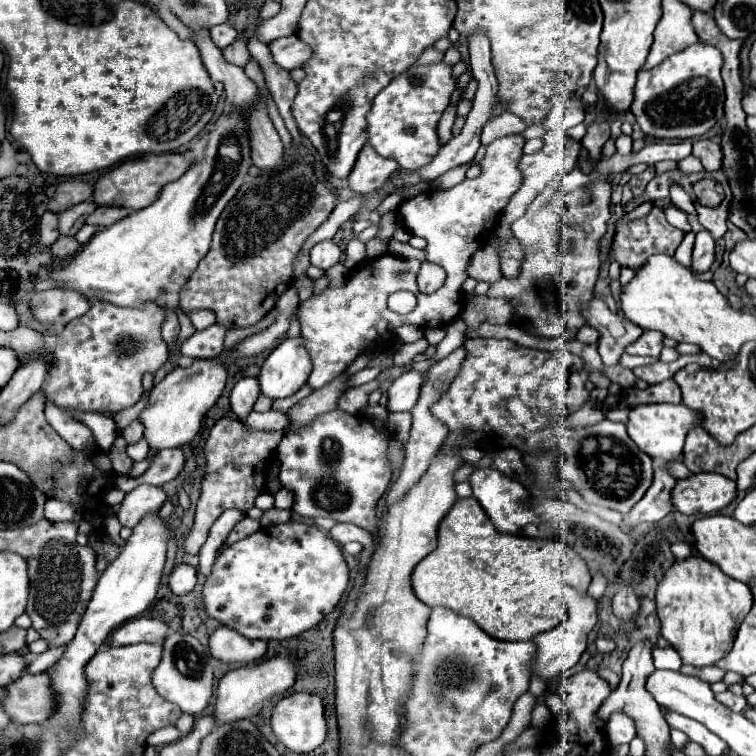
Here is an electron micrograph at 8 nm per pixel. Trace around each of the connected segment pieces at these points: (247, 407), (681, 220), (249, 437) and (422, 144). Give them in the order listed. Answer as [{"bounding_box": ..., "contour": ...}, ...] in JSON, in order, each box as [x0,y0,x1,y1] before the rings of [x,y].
[{"bounding_box":[231,377,259,419],"contour":[[[243,377],[241,381],[237,381],[237,385],[231,391],[231,411],[239,419],[245,419],[251,413],[257,397],[259,397],[257,377]]]},{"bounding_box":[657,203,691,233],"contour":[[[657,203],[660,207],[663,208],[666,220],[673,225],[674,227],[677,227],[681,229],[684,233],[688,233],[691,231],[691,226],[688,223],[687,214],[683,211],[677,209],[674,206],[663,205],[663,203]]]},{"bounding_box":[183,417,283,555],"contour":[[[223,417],[215,423],[215,427],[209,433],[207,445],[205,445],[207,471],[201,483],[201,497],[195,507],[195,521],[183,543],[185,553],[189,555],[199,553],[199,549],[203,547],[207,539],[209,527],[223,511],[241,509],[243,513],[247,513],[253,507],[257,495],[265,491],[265,483],[267,483],[265,471],[269,469],[273,461],[271,455],[275,453],[281,437],[283,437],[281,431],[273,431],[273,433],[249,431],[241,421],[235,421],[229,417]]]},{"bounding_box":[367,63,455,169],"contour":[[[445,63],[407,69],[375,97],[367,115],[369,143],[381,157],[395,159],[401,169],[419,169],[427,165],[437,155],[437,149],[441,149],[437,123],[449,105],[453,89],[455,81],[451,77],[451,67]]]}]

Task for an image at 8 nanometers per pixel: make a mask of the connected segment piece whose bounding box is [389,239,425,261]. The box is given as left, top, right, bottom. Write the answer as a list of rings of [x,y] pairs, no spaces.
[[[391,239],[391,243],[389,243],[389,253],[397,255],[397,257],[413,257],[413,259],[421,259],[421,261],[425,259],[425,253],[421,253],[419,249],[413,249],[411,245],[399,243],[395,239]]]

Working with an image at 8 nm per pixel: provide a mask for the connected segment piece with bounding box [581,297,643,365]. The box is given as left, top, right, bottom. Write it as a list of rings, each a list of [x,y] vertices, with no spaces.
[[[593,297],[587,305],[583,305],[581,315],[585,317],[587,325],[599,331],[597,351],[605,365],[615,365],[627,345],[639,339],[643,329],[635,325],[633,321],[625,319],[623,315],[617,315],[609,311],[607,303]]]

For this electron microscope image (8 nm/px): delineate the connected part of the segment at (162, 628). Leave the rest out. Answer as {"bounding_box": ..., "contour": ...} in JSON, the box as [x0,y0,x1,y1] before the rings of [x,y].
{"bounding_box":[111,617,169,645],"contour":[[[139,617],[139,619],[129,619],[123,625],[119,625],[113,633],[111,633],[111,643],[113,645],[131,645],[131,643],[161,643],[165,641],[169,633],[167,623],[163,623],[161,619],[147,619],[147,617]]]}

